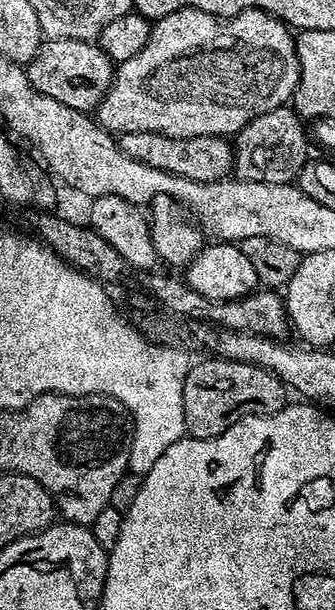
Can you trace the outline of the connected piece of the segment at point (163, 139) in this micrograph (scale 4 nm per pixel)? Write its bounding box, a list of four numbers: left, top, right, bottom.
[117,132,234,184]

